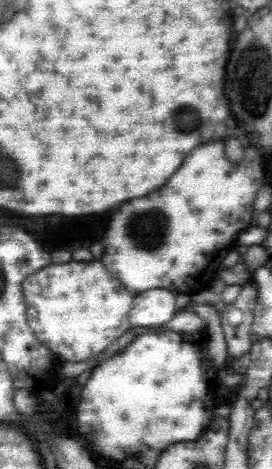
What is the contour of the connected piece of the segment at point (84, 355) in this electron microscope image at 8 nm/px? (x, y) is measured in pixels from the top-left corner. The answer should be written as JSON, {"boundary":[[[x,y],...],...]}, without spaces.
{"boundary":[[[95,258],[90,262],[50,264],[30,274],[22,282],[29,327],[43,345],[59,358],[70,362],[84,362],[101,353],[131,328],[128,310],[132,295]]]}

